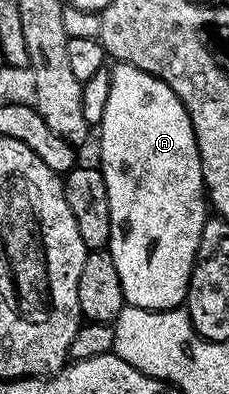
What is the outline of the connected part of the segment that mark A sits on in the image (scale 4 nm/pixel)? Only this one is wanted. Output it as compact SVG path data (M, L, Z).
M116 62L111 69L111 90L109 103L105 103L105 115L102 125L98 126L99 161L103 170L105 187L109 191L109 219L111 220L111 244L109 252L113 259L113 267L117 267L117 275L121 279L123 300L128 305L136 305L142 309L174 309L184 304L187 295L187 284L191 278L191 268L195 265L197 247L201 243L201 231L209 219L209 205L205 200L203 188L203 172L197 139L193 131L193 123L181 103L181 99L161 79L141 71L127 62Z

